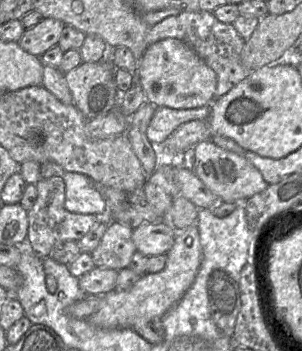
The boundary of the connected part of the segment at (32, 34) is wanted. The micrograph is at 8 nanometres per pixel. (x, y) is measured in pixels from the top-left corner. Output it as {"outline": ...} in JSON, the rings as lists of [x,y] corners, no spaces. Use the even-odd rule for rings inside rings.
{"outline":[[[43,18],[34,27],[25,29],[18,44],[27,53],[40,57],[58,44],[64,27],[65,24],[57,19]]]}

